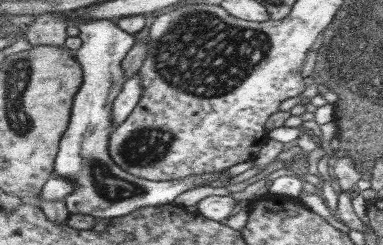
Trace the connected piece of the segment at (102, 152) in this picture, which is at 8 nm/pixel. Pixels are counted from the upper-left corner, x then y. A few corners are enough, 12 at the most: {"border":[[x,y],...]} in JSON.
{"border":[[113,20],[73,23],[83,68],[54,176],[69,214],[120,218],[173,203],[226,169],[147,181],[108,151],[121,62],[135,39]]}

